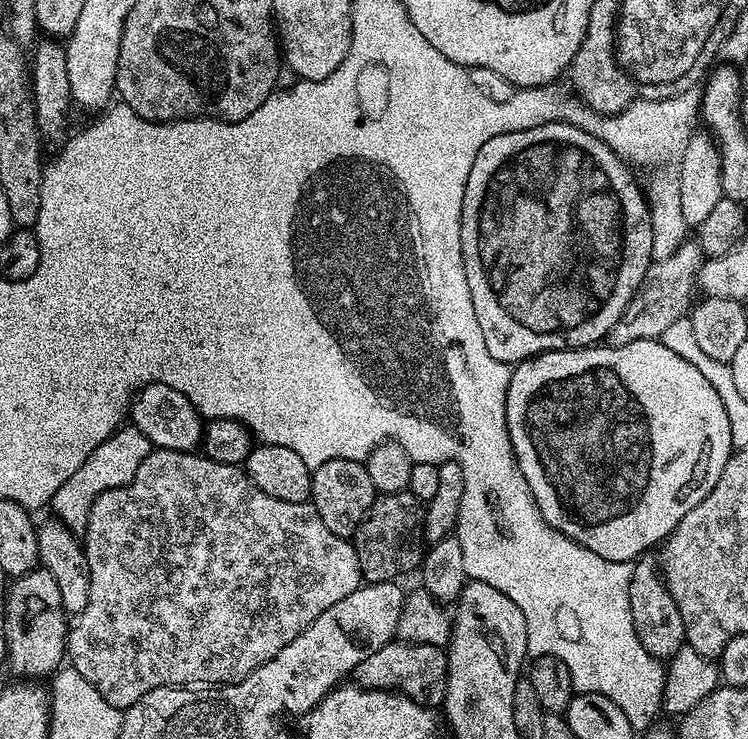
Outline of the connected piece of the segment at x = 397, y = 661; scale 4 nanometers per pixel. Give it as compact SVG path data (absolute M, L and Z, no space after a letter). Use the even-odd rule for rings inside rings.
M397 639L382 646L370 658L358 662L354 680L362 688L382 688L408 696L427 708L439 709L446 698L448 682L448 653L441 646L429 644L410 644Z

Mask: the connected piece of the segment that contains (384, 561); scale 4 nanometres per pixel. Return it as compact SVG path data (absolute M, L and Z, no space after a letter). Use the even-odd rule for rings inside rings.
M407 490L394 495L379 495L372 503L367 518L359 524L353 536L360 574L367 583L399 581L400 576L419 569L426 551L424 509L423 503Z

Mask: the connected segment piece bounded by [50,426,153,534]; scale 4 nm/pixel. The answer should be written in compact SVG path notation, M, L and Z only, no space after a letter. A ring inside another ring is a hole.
M131 426L117 427L113 436L106 438L106 442L102 442L102 446L98 446L98 450L94 450L94 454L90 454L90 458L86 458L86 462L82 462L82 466L78 466L74 474L70 474L66 482L58 486L58 494L54 494L50 505L51 515L60 519L71 532L82 534L86 530L90 510L97 498L106 490L129 484L134 474L138 474L142 458L146 458L152 449L152 444L146 434L142 434L142 430Z

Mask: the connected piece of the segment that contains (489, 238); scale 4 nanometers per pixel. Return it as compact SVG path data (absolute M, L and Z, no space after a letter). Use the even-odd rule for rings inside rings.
M543 124L530 130L498 134L498 138L490 138L490 142L478 150L478 158L474 158L474 166L470 166L470 178L466 178L466 190L462 198L462 258L466 282L470 286L470 298L474 301L474 315L478 317L478 326L482 326L482 338L486 338L490 354L498 356L503 364L515 366L541 352L599 345L616 325L618 318L622 318L626 306L632 301L632 295L640 289L646 270L653 262L652 213L641 181L639 184L636 180L628 180L632 175L633 169L624 163L621 156L614 154L606 142L573 124Z

